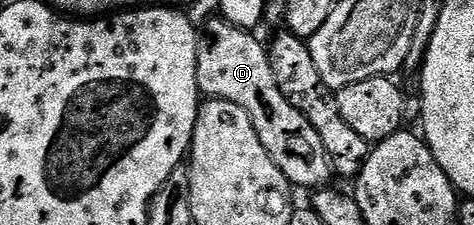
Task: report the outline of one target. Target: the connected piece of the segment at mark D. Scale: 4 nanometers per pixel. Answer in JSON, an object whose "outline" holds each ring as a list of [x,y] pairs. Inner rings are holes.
{"outline":[[[221,18],[205,21],[204,35],[198,41],[198,86],[201,95],[216,100],[236,102],[252,118],[264,150],[280,166],[291,185],[318,190],[329,185],[332,161],[316,134],[316,126],[280,94],[276,74],[272,74],[270,53],[265,43],[254,37],[253,31],[237,28]]]}

